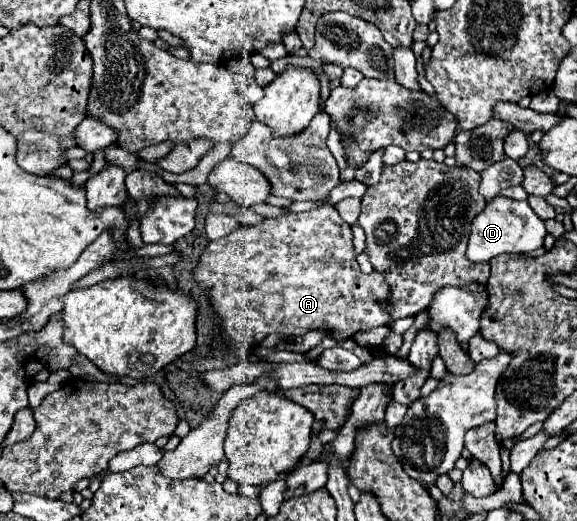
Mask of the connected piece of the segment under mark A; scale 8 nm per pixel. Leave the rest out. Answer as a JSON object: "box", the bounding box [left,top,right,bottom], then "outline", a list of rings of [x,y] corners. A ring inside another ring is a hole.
{"box":[194,206,388,346],"outline":[[[334,206],[266,218],[258,226],[242,226],[232,234],[210,242],[194,268],[194,282],[208,294],[214,316],[220,318],[226,334],[234,343],[244,346],[258,344],[272,332],[302,336],[308,330],[320,328],[326,328],[330,338],[342,342],[358,330],[370,330],[388,322],[388,312],[384,312],[384,296],[388,296],[384,276],[378,276],[378,272],[372,272],[370,276],[360,272],[354,258],[350,224],[340,218]]]}

